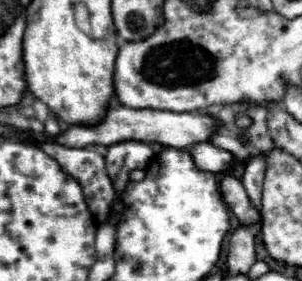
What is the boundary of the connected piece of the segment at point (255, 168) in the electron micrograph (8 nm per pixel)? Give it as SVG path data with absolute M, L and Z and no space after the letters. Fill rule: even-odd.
M257 154L253 156L247 166L245 166L245 174L241 178L247 196L251 198L251 204L255 208L259 208L259 194L261 194L261 186L263 186L263 176L267 170L267 162L265 162L265 154Z

